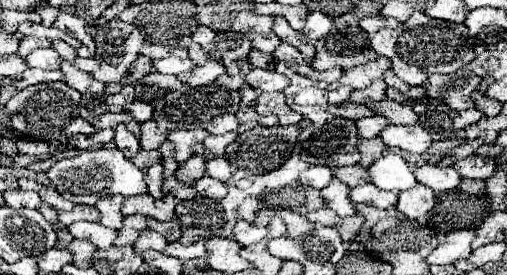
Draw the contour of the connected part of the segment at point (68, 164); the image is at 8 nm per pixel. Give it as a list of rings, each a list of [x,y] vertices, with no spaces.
[[[88,149],[88,151],[80,151],[76,157],[70,159],[60,159],[52,165],[52,169],[48,169],[46,173],[52,181],[52,187],[56,191],[62,193],[62,197],[70,199],[72,203],[80,205],[94,205],[100,197],[106,195],[124,195],[124,197],[132,197],[132,195],[142,195],[148,193],[146,189],[146,181],[144,181],[144,171],[140,167],[136,167],[130,159],[124,157],[122,151],[114,149]]]

